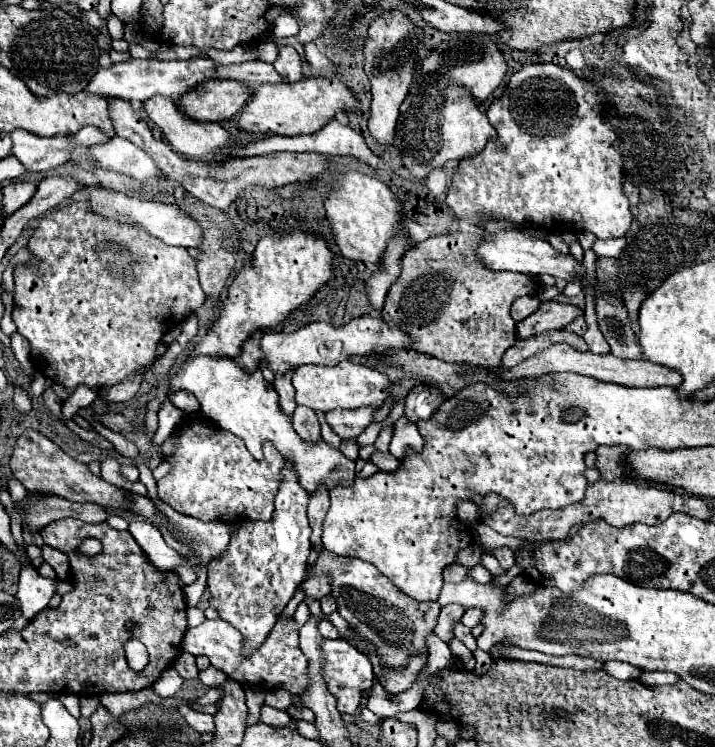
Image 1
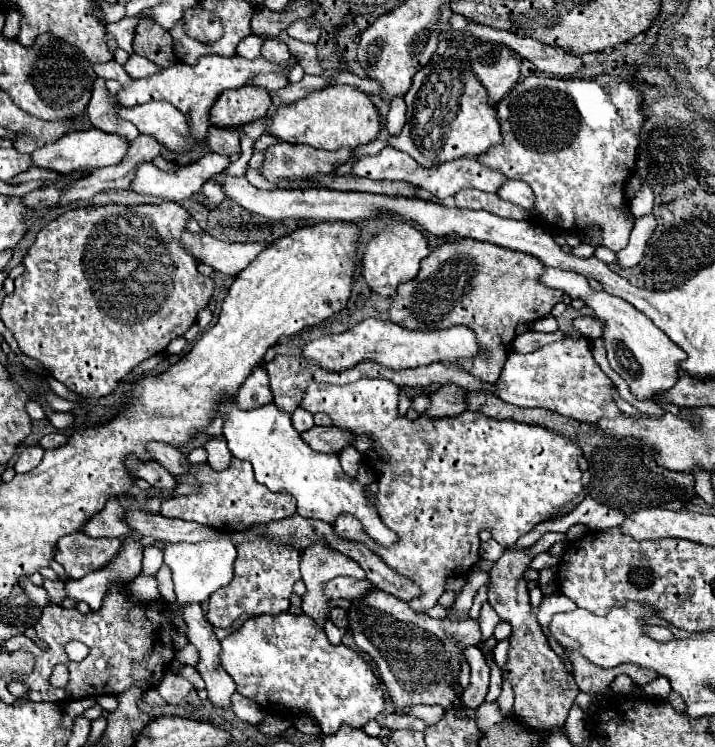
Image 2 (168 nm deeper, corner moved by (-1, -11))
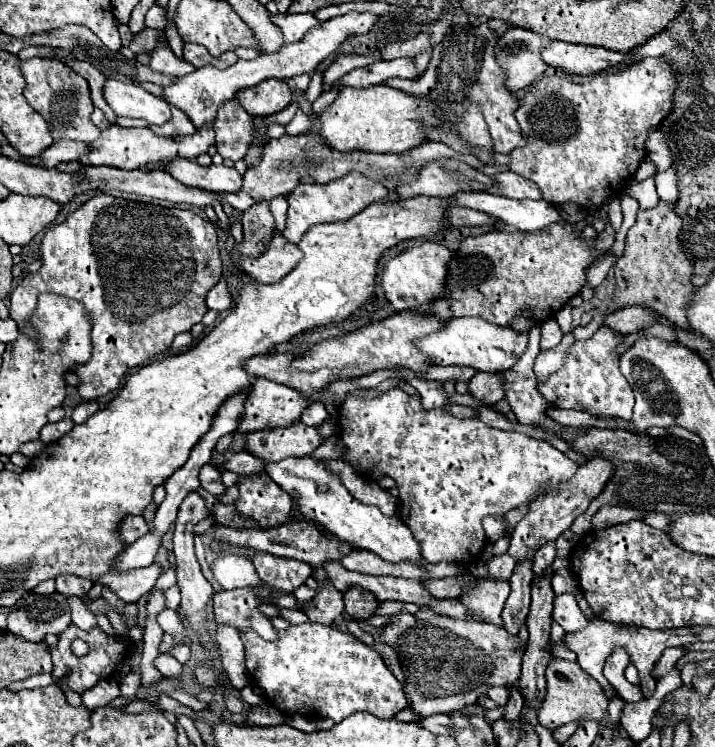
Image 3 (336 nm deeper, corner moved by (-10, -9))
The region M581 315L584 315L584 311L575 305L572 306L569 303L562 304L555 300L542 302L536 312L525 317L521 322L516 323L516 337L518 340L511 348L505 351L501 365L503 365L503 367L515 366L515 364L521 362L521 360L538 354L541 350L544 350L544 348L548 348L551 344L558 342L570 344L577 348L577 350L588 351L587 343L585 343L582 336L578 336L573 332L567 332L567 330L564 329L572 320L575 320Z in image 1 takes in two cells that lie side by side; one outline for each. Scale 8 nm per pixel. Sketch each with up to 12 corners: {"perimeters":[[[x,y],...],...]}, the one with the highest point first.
{"perimeters":[[[555,300],[516,323],[527,340],[564,330],[584,311]],[[564,329],[517,340],[501,365],[515,366],[558,342],[588,351],[582,336]]]}

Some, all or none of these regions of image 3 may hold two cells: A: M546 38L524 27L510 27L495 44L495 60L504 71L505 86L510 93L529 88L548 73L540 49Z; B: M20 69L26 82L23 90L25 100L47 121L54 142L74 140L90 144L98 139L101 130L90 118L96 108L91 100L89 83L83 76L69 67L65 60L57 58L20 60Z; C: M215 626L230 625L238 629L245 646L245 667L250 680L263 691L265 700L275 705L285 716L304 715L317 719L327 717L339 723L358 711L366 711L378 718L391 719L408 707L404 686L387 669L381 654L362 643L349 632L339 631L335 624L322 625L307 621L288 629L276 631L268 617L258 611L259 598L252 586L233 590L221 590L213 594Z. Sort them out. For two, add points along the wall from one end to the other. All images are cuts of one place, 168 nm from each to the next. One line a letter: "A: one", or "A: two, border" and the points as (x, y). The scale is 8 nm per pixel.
A: one
B: one
C: two, border (276, 631), (275, 638), (272, 640), (263, 639), (253, 630), (246, 630), (240, 634)

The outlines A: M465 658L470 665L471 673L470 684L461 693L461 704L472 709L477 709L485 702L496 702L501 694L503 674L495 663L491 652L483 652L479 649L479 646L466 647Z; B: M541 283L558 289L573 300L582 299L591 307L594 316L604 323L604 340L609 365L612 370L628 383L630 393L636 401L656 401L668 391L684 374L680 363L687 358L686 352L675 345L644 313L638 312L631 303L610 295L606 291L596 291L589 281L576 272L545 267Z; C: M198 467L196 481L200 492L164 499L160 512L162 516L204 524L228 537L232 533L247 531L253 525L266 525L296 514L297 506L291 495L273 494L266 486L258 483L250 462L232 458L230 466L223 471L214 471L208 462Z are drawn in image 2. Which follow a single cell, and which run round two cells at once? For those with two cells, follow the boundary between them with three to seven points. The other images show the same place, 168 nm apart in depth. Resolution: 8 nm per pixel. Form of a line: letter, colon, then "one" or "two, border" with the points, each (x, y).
A: two, border (483, 652), (490, 669), (488, 690), (484, 697), (485, 701)
B: one
C: one

